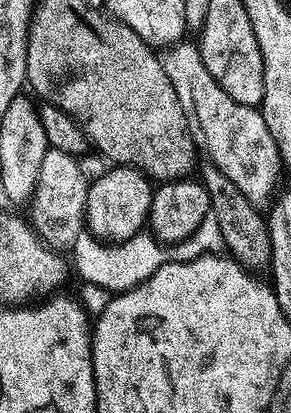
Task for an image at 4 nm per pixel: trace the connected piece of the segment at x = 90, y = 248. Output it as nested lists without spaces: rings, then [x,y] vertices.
[[[210,214],[190,237],[183,239],[182,242],[170,244],[163,244],[148,231],[140,232],[120,243],[100,242],[89,230],[85,229],[75,241],[72,248],[72,259],[126,259],[126,267],[140,267],[140,279],[144,283],[164,264],[196,260],[198,256],[217,254],[224,248],[224,238],[218,226],[218,219]]]

